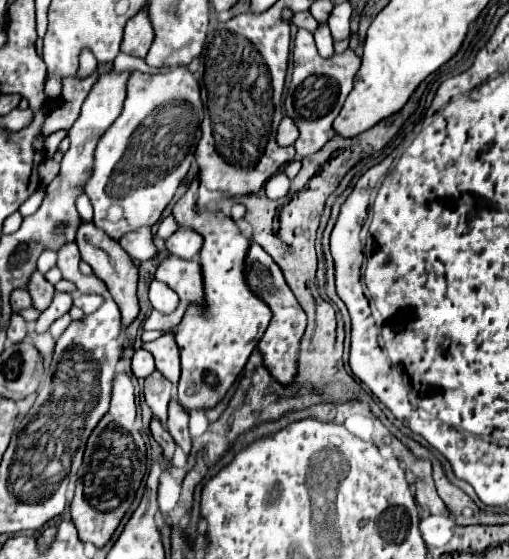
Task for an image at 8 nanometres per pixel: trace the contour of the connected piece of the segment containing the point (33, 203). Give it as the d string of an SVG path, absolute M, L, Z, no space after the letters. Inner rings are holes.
M36 191L18 211L20 211L22 215L32 215L32 213L36 213L38 207L40 207L40 203L42 203L42 197L44 197L44 195L40 195L40 191Z

